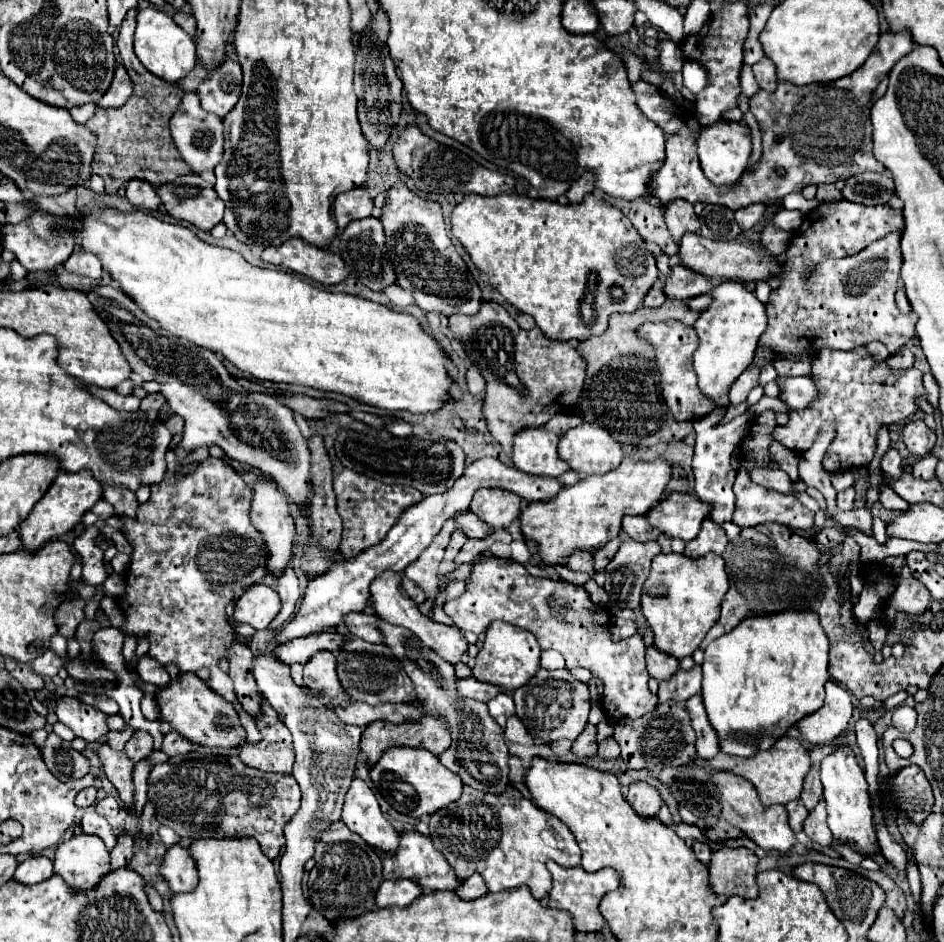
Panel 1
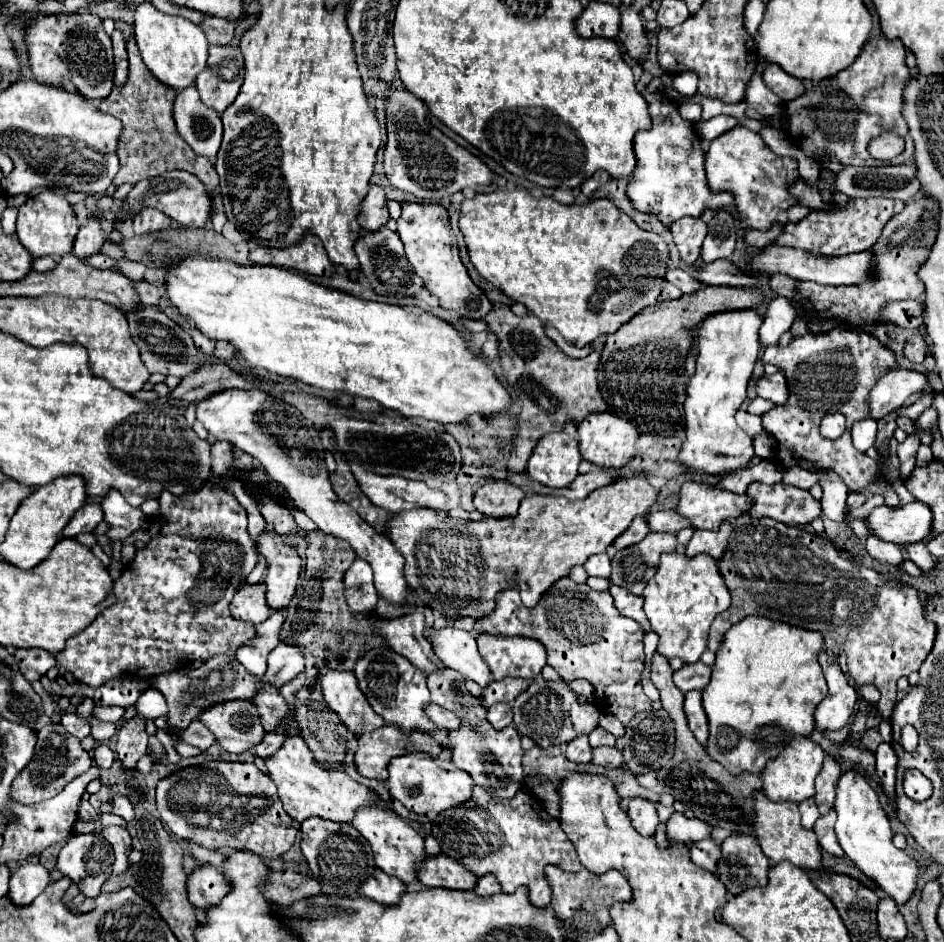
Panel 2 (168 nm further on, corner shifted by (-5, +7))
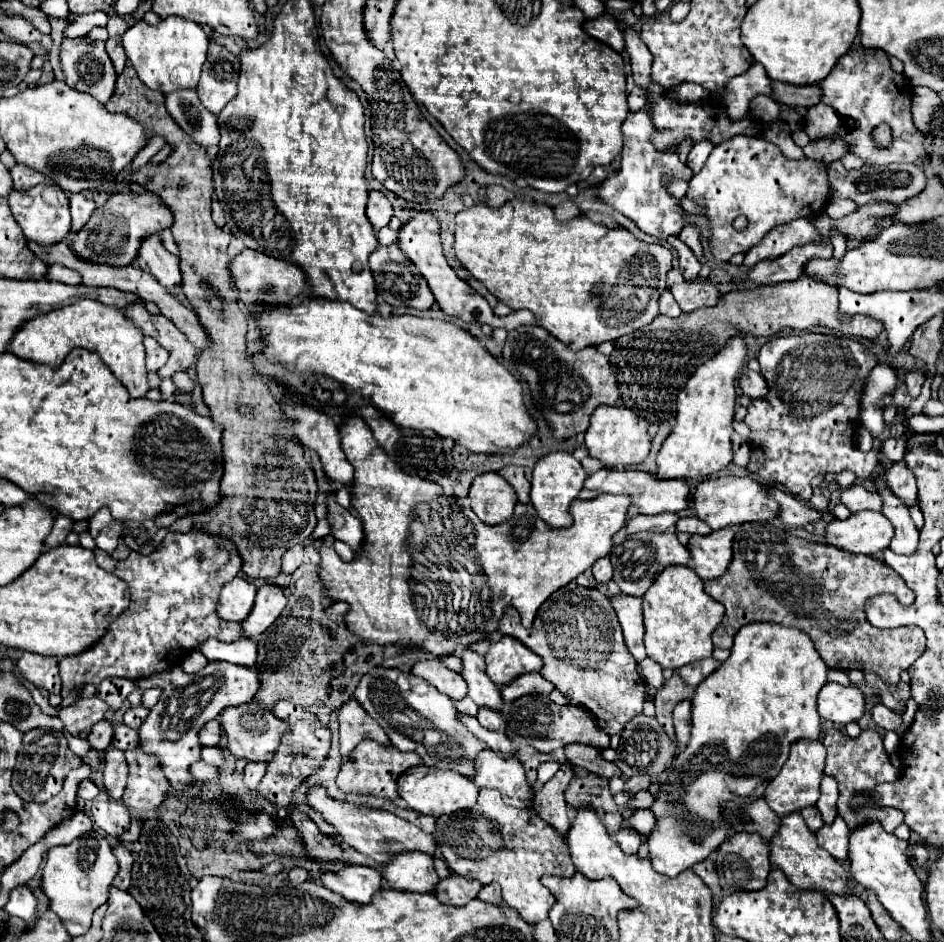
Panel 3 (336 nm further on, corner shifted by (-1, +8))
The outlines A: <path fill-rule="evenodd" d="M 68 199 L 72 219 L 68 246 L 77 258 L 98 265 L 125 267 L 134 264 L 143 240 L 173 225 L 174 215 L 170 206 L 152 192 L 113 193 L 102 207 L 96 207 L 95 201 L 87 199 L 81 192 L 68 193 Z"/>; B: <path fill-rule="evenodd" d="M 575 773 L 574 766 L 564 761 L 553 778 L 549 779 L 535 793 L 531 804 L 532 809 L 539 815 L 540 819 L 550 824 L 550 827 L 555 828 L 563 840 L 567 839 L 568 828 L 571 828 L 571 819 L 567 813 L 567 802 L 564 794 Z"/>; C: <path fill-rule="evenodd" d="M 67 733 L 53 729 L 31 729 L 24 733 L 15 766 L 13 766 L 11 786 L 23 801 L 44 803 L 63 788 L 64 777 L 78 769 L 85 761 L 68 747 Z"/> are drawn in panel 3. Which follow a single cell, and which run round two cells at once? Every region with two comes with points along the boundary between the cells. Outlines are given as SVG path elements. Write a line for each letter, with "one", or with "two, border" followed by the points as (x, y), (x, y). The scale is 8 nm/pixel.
A: two, border (96, 207), (82, 227), (71, 233)
B: one
C: one

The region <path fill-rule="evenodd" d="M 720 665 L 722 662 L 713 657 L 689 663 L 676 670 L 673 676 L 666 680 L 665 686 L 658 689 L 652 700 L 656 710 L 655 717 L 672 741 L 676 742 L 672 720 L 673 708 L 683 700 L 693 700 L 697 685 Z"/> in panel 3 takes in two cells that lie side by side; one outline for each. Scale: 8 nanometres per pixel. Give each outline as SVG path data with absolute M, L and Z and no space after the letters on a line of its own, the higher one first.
M706 657L706 659L684 665L675 672L682 677L685 683L688 683L688 686L697 688L697 685L704 681L707 676L711 675L713 671L716 671L720 665L722 665L721 661L717 661L713 657Z
M675 672L669 680L666 680L665 686L658 689L652 700L658 723L674 742L676 742L676 737L672 720L673 708L683 700L693 700L694 693L695 688L688 686L688 683L685 683L682 677Z

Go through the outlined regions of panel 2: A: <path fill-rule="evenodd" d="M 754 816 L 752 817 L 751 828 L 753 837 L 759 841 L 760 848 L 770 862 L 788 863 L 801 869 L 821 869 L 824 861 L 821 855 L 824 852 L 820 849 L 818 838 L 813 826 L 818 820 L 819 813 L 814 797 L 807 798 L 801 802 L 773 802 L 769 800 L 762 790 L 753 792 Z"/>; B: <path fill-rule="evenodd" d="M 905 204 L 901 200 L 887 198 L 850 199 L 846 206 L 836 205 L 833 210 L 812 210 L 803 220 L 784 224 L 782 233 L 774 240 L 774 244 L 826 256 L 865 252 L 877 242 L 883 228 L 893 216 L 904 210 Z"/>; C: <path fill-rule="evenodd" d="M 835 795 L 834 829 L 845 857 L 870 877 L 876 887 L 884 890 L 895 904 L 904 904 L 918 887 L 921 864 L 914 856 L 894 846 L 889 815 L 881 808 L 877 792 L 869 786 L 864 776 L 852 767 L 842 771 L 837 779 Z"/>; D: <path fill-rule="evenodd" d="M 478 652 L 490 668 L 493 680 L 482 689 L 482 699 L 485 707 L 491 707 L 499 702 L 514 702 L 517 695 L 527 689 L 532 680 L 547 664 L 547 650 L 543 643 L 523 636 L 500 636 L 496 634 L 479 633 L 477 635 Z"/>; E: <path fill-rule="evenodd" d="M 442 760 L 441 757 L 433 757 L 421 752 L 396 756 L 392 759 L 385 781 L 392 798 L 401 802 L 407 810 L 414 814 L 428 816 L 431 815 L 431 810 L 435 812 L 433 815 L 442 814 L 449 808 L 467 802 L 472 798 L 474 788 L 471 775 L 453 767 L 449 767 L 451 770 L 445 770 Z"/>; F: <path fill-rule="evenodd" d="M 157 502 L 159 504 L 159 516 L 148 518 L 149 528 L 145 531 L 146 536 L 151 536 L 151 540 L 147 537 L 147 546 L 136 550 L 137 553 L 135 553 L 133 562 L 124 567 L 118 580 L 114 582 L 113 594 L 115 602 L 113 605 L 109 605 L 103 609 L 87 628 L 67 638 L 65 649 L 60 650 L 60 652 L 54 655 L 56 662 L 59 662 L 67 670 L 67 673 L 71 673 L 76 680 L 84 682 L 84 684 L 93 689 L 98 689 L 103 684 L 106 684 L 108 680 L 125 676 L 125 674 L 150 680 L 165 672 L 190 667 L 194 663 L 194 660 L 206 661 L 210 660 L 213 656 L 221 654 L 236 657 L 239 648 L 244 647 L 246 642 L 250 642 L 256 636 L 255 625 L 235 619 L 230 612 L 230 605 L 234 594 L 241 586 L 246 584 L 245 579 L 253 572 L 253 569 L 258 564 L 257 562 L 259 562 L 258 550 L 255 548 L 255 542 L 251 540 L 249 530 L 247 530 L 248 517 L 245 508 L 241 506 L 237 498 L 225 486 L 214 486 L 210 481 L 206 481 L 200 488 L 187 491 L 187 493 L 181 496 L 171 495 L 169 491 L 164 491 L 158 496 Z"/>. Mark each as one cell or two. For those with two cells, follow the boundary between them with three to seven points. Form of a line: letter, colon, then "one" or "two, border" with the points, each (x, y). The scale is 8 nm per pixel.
A: two, border (798, 803), (797, 809), (800, 815), (800, 823), (804, 827), (811, 829)
B: one
C: one
D: two, border (493, 679), (498, 680), (510, 676), (531, 681)
E: one
F: one

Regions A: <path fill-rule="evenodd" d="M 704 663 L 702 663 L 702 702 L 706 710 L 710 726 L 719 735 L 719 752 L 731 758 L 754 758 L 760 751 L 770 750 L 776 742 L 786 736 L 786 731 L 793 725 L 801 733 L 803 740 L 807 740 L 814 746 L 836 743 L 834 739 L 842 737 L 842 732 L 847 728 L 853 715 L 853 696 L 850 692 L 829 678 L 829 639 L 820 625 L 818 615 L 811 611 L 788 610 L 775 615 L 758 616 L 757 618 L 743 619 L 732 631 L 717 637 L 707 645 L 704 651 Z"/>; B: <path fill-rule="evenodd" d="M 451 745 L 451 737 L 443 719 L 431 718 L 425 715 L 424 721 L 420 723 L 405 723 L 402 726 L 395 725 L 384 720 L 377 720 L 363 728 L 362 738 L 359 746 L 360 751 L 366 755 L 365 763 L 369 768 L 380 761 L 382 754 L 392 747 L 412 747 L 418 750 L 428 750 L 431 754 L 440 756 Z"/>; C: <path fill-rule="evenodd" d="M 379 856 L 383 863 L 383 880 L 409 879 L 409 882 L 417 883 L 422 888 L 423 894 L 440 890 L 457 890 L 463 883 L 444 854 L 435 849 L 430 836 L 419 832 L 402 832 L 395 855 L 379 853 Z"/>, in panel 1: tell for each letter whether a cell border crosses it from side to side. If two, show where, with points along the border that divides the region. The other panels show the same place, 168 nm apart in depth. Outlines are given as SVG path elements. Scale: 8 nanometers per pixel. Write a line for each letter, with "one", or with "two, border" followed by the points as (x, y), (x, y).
A: two, border (829, 678), (824, 684), (824, 701), (822, 706), (803, 716), (795, 726)
B: one
C: one

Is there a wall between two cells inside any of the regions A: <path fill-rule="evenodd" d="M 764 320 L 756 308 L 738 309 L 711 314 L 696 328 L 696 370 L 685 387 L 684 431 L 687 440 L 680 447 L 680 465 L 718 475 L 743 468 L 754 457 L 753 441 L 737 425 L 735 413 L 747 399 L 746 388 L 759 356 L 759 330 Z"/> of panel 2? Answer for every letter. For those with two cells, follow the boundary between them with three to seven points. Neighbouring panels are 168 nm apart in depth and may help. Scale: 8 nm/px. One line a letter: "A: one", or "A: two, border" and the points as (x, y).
A: one

